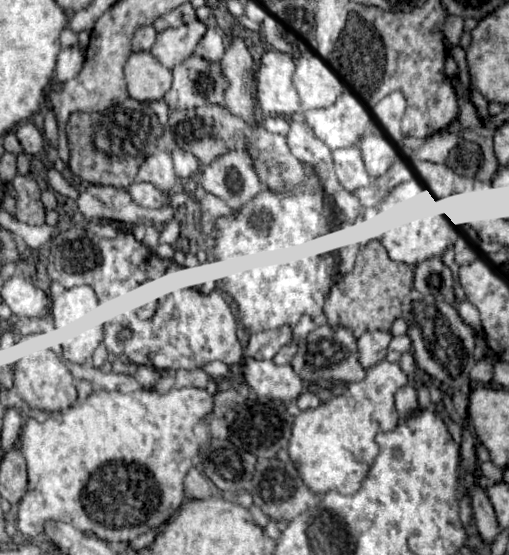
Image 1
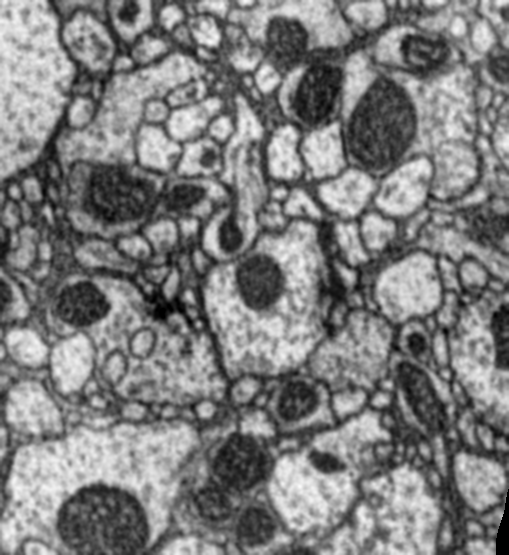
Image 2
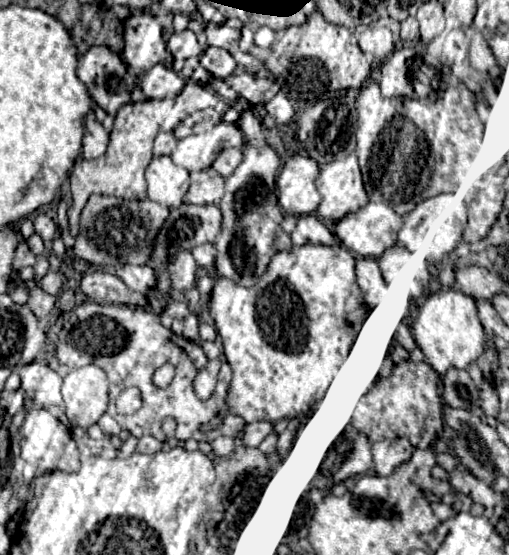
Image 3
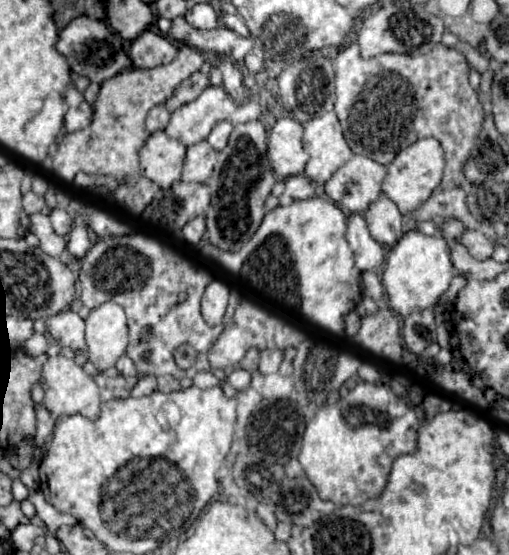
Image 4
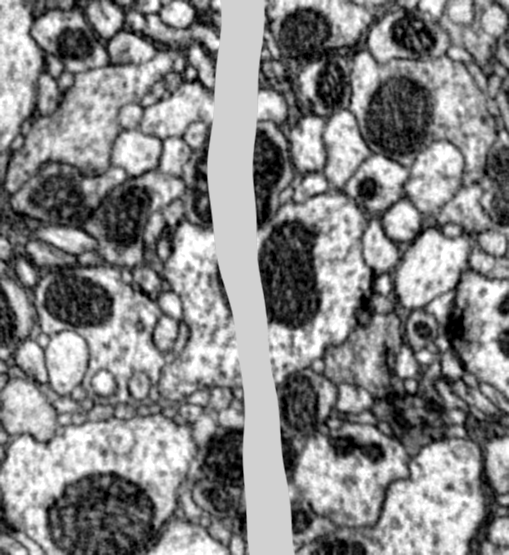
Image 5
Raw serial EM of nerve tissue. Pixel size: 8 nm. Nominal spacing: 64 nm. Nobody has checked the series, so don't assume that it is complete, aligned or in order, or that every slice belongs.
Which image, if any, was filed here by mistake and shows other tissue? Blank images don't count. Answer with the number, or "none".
none

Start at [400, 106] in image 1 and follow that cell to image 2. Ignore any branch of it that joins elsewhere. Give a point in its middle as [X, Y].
[404, 191]

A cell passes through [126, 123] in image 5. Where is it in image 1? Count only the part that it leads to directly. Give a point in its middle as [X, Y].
[145, 39]

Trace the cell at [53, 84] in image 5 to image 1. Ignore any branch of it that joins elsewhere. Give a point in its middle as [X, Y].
[70, 62]

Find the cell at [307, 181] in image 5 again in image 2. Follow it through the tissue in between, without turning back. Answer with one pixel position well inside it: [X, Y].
[301, 205]

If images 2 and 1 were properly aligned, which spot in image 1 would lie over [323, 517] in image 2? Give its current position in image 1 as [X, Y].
[347, 475]

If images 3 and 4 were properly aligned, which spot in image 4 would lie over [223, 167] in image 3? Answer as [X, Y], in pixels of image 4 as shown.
[215, 136]

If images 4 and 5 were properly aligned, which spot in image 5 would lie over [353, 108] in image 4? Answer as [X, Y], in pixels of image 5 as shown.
[369, 105]

